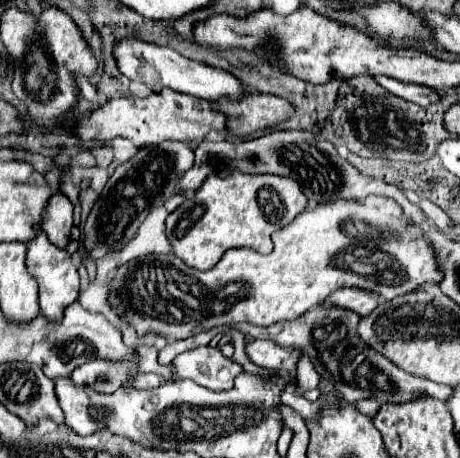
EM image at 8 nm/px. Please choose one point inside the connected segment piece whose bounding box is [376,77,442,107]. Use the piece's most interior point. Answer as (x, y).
(423, 96)

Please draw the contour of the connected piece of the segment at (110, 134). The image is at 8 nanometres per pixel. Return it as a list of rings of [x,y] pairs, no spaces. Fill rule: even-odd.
[[[162,89],[144,99],[140,97],[120,97],[110,99],[104,107],[92,111],[80,121],[78,135],[82,139],[102,139],[110,141],[114,137],[128,137],[136,147],[158,145],[160,141],[196,141],[202,143],[210,131],[226,131],[226,115],[216,111],[206,99],[192,97],[188,93],[178,93],[172,89]]]

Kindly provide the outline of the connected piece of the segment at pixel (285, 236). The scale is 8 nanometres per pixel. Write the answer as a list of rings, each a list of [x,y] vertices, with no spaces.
[[[370,195],[366,201],[346,201],[338,199],[334,203],[318,205],[314,211],[304,211],[288,227],[272,235],[274,249],[270,255],[260,255],[252,249],[228,249],[224,257],[208,271],[196,271],[174,255],[148,255],[144,259],[132,259],[118,267],[116,277],[112,279],[114,289],[108,295],[108,303],[114,303],[120,297],[124,307],[112,307],[118,317],[136,329],[138,335],[158,333],[172,335],[174,339],[194,337],[202,331],[208,331],[216,325],[230,323],[254,323],[254,325],[272,325],[284,319],[296,319],[310,307],[322,303],[332,291],[342,285],[358,285],[362,289],[372,289],[384,299],[404,295],[418,287],[420,283],[440,281],[440,271],[436,271],[436,257],[428,239],[422,237],[420,229],[408,225],[400,207],[386,197]]]

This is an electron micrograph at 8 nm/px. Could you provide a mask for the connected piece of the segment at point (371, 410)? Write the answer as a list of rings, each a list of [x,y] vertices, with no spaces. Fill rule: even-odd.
[[[360,399],[360,401],[356,401],[354,405],[356,405],[356,409],[358,409],[360,413],[364,413],[364,415],[368,415],[368,417],[376,415],[376,411],[378,411],[378,407],[380,407],[378,401],[370,401],[370,399]]]

